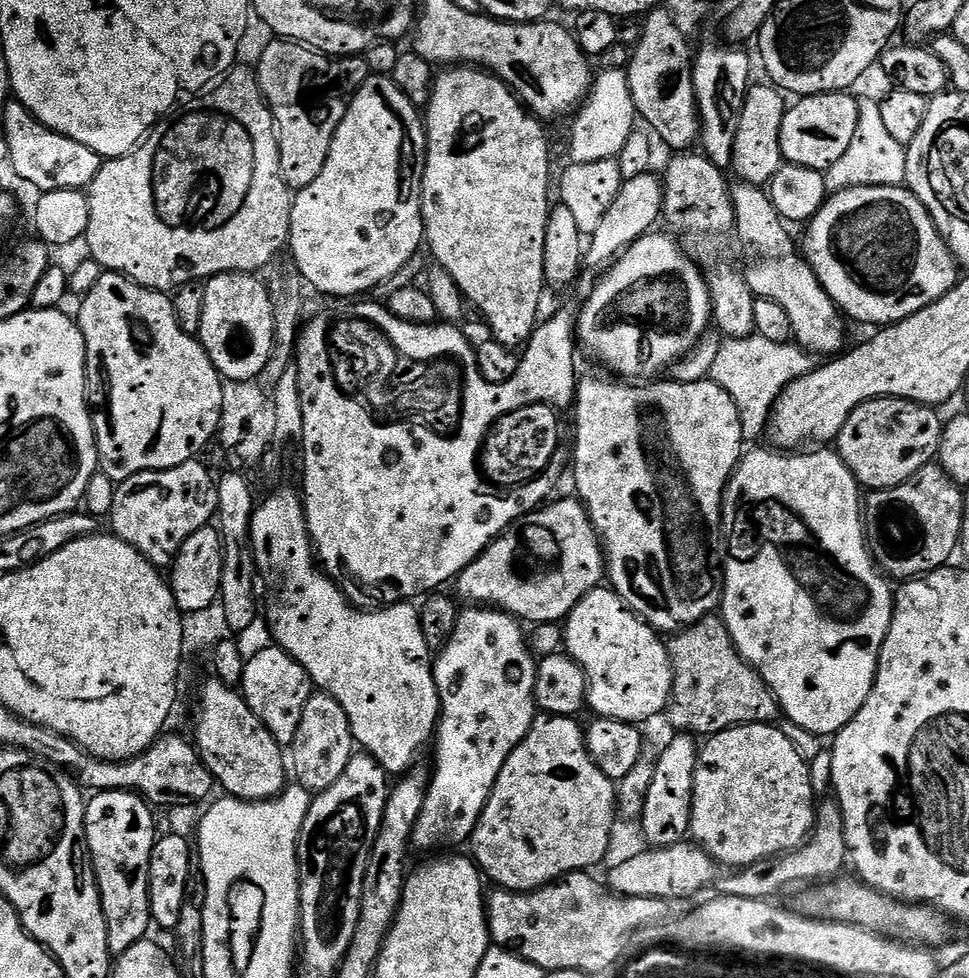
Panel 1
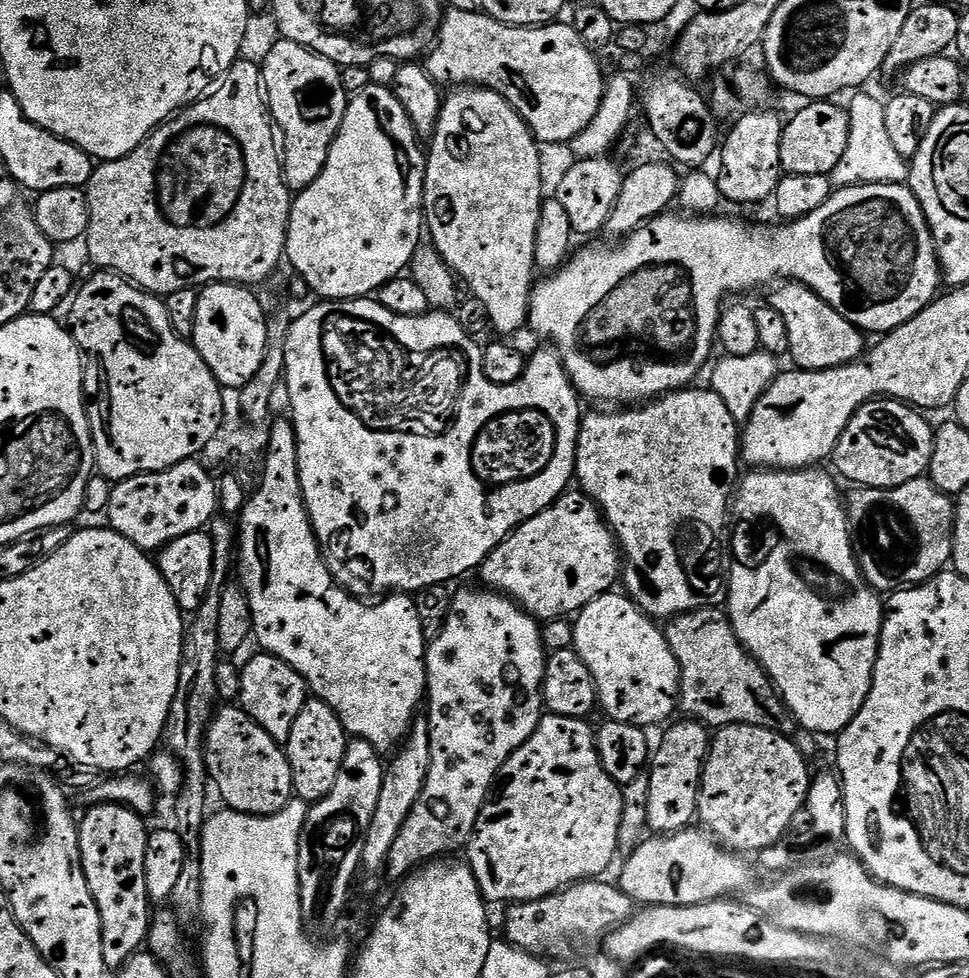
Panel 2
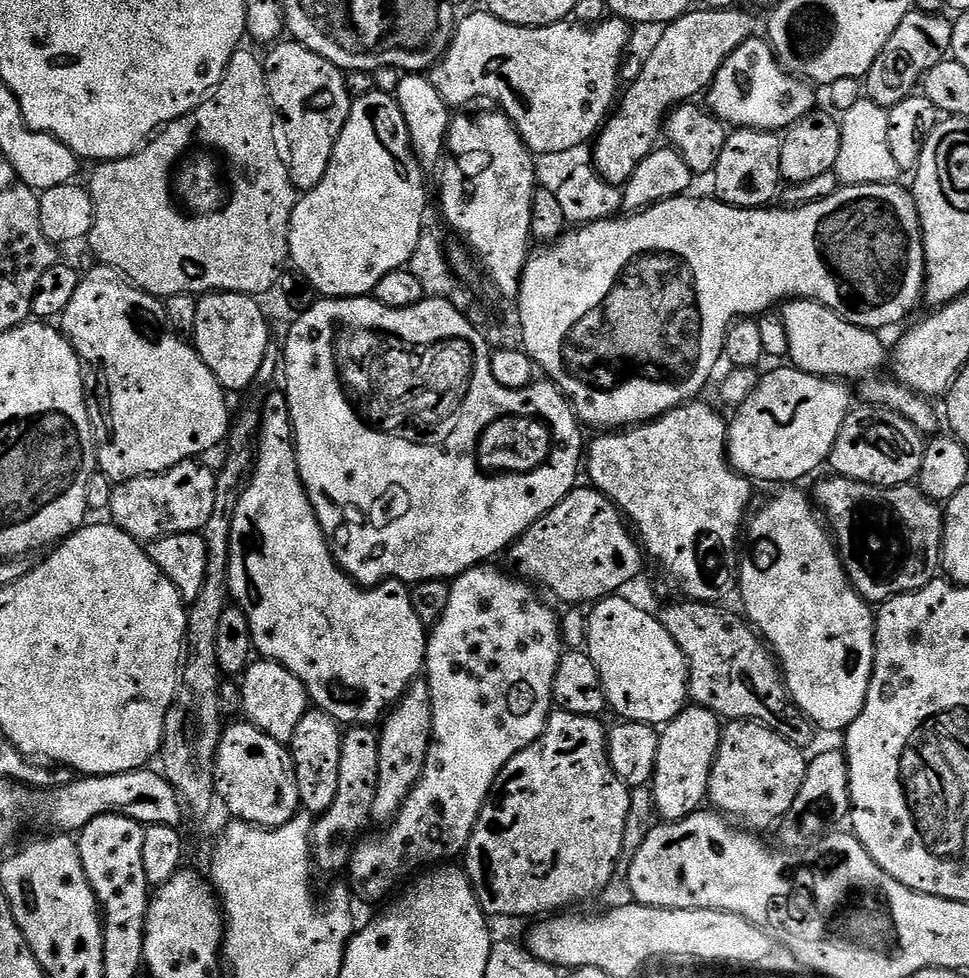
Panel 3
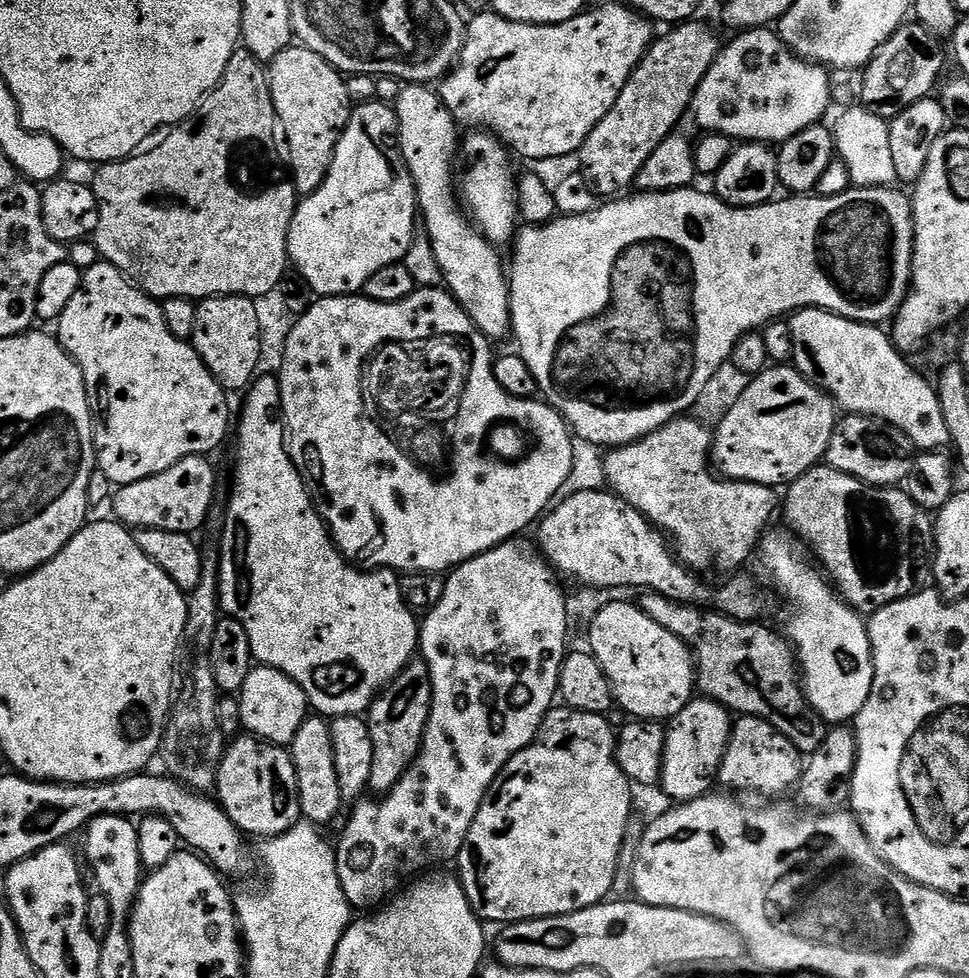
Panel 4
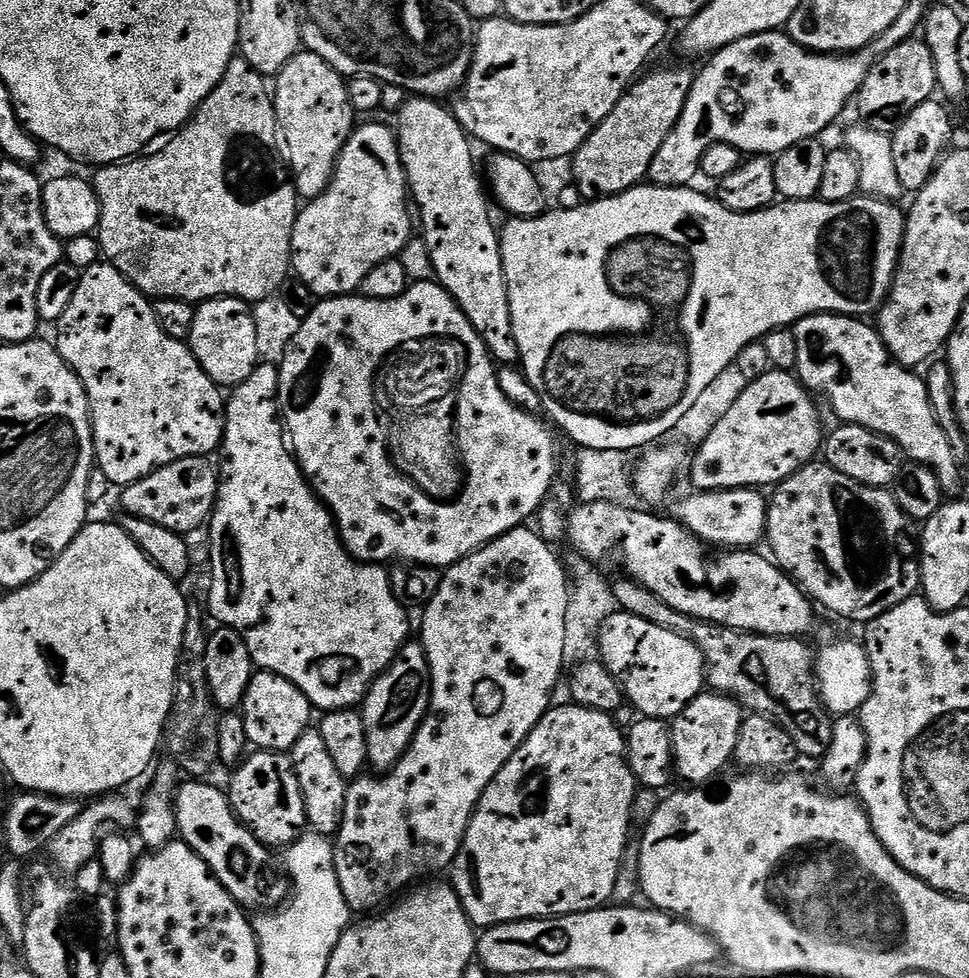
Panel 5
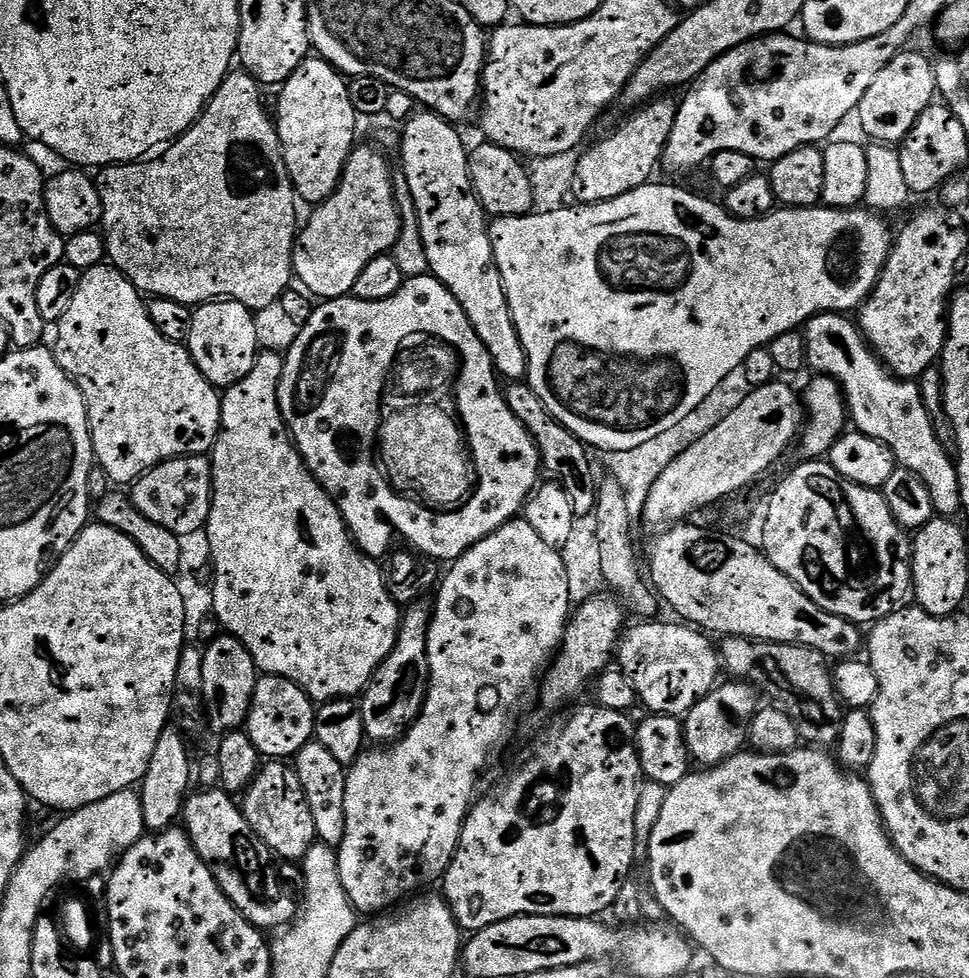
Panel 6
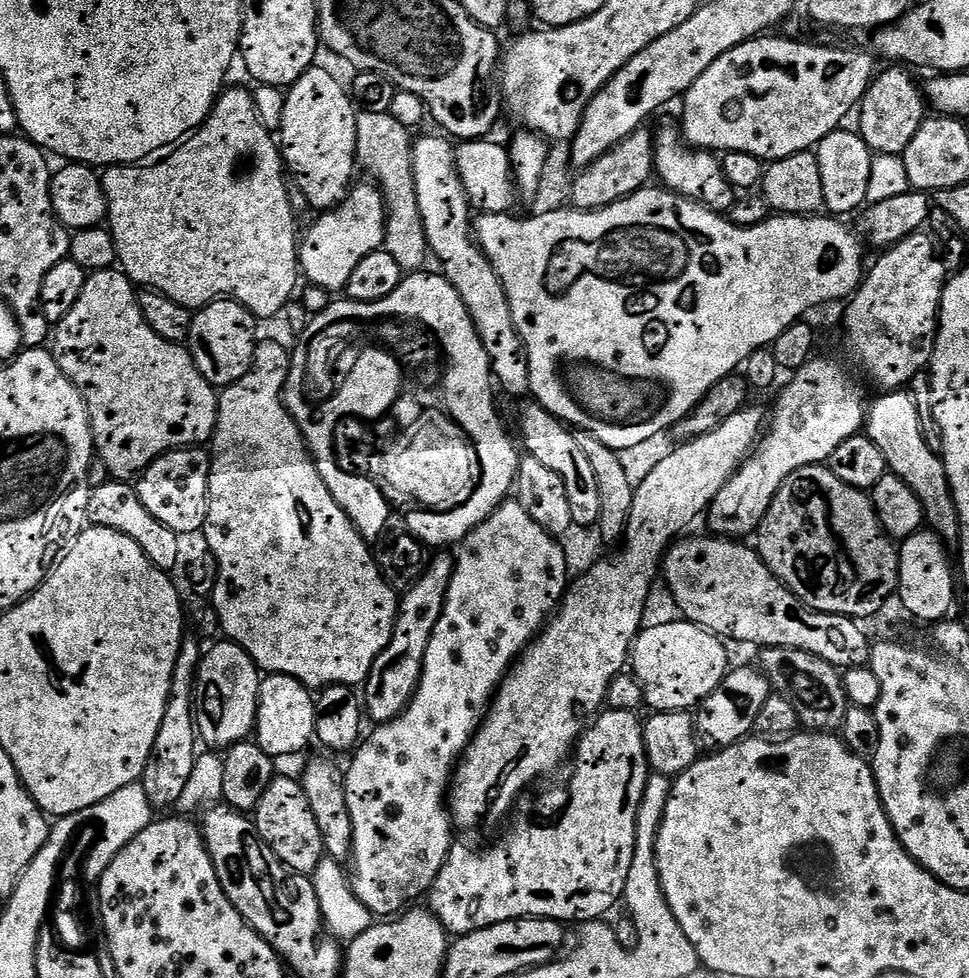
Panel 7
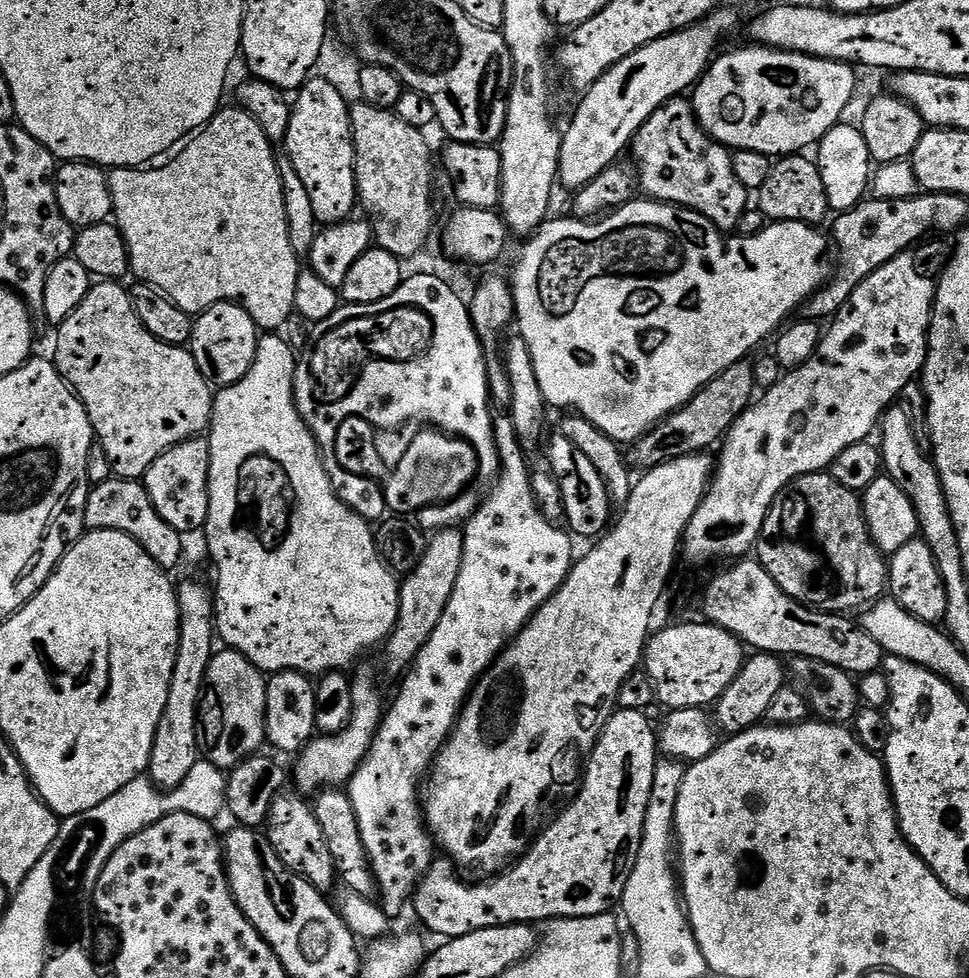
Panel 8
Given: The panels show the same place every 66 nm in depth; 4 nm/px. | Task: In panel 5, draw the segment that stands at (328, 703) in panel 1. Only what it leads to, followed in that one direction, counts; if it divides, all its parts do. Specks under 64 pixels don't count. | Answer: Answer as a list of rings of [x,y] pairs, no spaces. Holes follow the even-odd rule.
[[[319,727],[306,729],[302,738],[298,738],[298,742],[293,746],[290,755],[294,774],[298,774],[298,786],[302,790],[302,798],[306,806],[308,828],[317,836],[335,837],[340,831],[340,823],[344,817],[349,781],[334,763]]]

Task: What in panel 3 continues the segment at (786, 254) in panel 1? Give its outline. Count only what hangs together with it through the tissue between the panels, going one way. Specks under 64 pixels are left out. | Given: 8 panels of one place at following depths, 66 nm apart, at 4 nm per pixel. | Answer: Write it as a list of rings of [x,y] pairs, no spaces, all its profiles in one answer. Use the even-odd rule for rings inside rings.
[[[789,300],[783,308],[786,338],[790,338],[787,359],[791,367],[806,374],[847,382],[854,386],[855,395],[859,399],[861,396],[864,399],[861,401],[865,405],[889,408],[891,412],[902,414],[907,420],[914,422],[919,432],[932,434],[939,429],[936,427],[942,424],[942,420],[938,412],[936,417],[931,399],[911,392],[895,378],[887,380],[884,377],[886,352],[884,356],[884,344],[876,337],[879,335],[873,329],[854,326],[854,322],[842,318],[834,310],[822,306],[816,300]]]

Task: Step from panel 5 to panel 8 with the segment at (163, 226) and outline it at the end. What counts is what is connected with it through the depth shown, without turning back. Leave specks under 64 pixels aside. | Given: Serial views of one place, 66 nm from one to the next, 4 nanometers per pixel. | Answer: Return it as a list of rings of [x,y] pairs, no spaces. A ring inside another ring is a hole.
[[[224,106],[212,117],[209,124],[205,124],[185,143],[184,149],[175,158],[166,162],[166,166],[111,169],[108,172],[108,185],[112,195],[114,224],[119,228],[125,246],[128,248],[128,266],[131,275],[136,275],[135,279],[139,283],[157,288],[166,298],[170,298],[170,302],[174,302],[174,306],[178,306],[193,318],[215,304],[231,302],[243,306],[250,314],[250,318],[254,318],[257,329],[260,330],[279,330],[282,322],[293,319],[296,310],[294,290],[298,290],[298,274],[302,271],[302,260],[297,256],[294,246],[290,246],[290,230],[286,222],[286,198],[282,194],[278,152],[276,156],[272,148],[275,148],[273,141],[268,139],[262,126],[258,126],[258,122],[254,122],[254,118],[248,112],[239,106],[233,106],[233,108]]]

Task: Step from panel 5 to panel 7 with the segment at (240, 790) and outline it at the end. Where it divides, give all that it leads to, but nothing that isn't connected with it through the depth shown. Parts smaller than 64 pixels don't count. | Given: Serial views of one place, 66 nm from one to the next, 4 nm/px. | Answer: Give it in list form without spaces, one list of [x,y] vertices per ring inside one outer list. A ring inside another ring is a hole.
[[[277,775],[262,794],[254,811],[256,835],[291,872],[301,874],[315,873],[316,867],[326,859],[322,830],[314,819],[314,810],[306,802],[303,783],[299,779],[291,780],[288,776]]]

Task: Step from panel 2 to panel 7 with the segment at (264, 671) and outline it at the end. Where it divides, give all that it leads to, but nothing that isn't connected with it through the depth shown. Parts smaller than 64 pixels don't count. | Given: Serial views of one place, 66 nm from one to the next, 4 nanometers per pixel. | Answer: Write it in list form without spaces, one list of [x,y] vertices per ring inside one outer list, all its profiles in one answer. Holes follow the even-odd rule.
[[[265,675],[260,681],[255,742],[273,758],[298,755],[308,743],[313,743],[316,734],[315,706],[313,693],[302,682],[289,676]]]

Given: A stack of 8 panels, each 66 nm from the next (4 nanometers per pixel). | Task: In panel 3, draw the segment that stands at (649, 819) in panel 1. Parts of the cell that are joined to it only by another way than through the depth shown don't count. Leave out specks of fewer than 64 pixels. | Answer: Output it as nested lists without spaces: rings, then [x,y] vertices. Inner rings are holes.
[[[687,705],[670,723],[663,725],[658,746],[658,761],[650,789],[655,811],[667,823],[699,811],[707,801],[709,778],[723,732],[719,716],[696,705]]]

